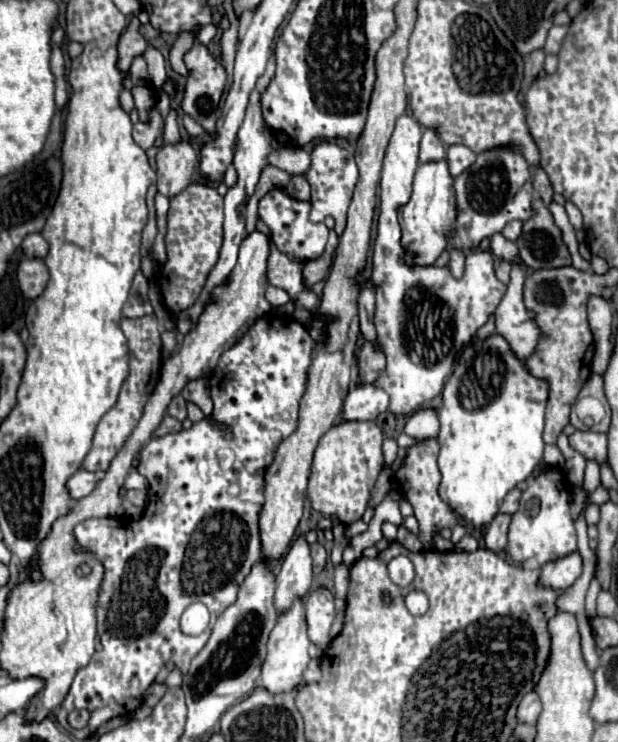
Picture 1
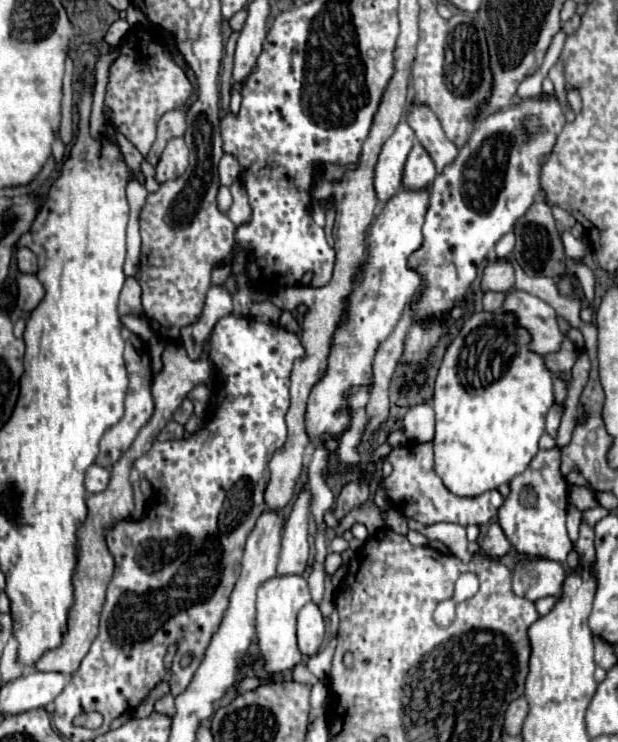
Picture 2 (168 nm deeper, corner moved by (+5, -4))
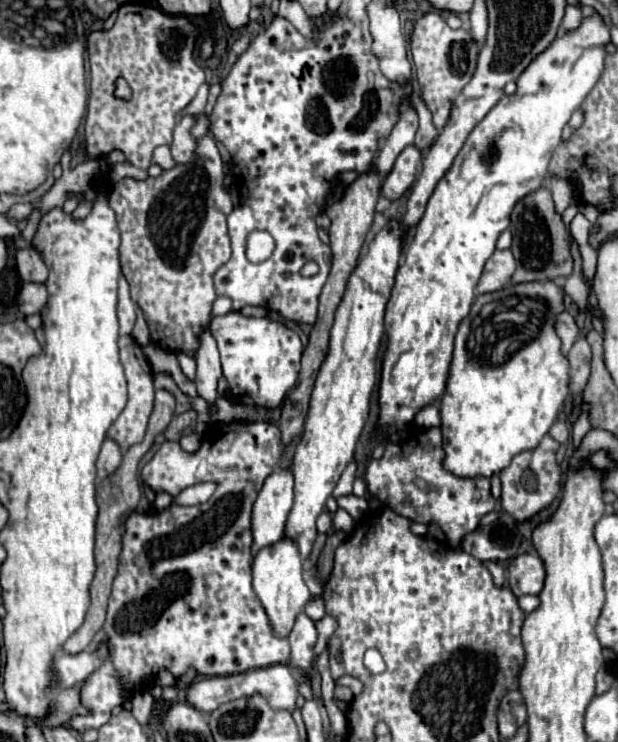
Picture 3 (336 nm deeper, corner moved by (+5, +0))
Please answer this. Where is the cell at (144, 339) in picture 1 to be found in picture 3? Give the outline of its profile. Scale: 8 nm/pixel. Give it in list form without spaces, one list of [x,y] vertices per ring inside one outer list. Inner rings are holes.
[[[121,336],[119,338],[119,350],[121,350],[121,362],[125,368],[125,378],[129,384],[129,402],[125,406],[125,410],[119,414],[119,418],[115,420],[115,424],[111,424],[111,428],[107,430],[107,438],[115,440],[119,444],[121,450],[127,450],[129,446],[137,444],[143,440],[145,436],[145,428],[147,428],[147,420],[153,412],[153,402],[155,402],[155,388],[153,388],[153,370],[143,354],[143,348],[131,338],[131,336]]]

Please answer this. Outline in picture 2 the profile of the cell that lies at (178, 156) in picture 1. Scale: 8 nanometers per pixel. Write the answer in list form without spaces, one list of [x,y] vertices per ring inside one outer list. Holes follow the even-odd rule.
[[[173,138],[167,142],[165,150],[163,150],[163,156],[157,164],[157,182],[163,182],[163,180],[171,180],[175,176],[181,176],[187,168],[187,158],[189,158],[189,152],[187,152],[187,146],[183,142],[183,138]]]

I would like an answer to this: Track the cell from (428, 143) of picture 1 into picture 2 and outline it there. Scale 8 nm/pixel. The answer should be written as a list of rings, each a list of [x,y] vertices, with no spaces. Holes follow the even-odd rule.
[[[415,144],[405,162],[401,186],[405,190],[421,190],[421,188],[429,186],[435,176],[437,176],[437,172],[435,172],[435,164],[433,164],[431,156],[427,156],[427,152],[421,144]]]

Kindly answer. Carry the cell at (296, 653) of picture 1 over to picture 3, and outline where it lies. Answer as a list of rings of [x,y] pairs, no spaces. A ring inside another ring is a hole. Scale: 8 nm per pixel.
[[[283,538],[279,544],[263,548],[255,556],[255,560],[253,560],[253,590],[267,612],[273,634],[279,638],[287,638],[295,624],[297,614],[305,608],[305,602],[311,596],[303,582],[301,556],[299,556],[299,550],[293,540]]]

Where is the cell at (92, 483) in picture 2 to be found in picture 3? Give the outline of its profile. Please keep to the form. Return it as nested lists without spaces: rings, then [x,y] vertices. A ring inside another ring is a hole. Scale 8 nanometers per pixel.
[[[105,440],[97,458],[97,478],[107,478],[121,464],[121,450],[113,440]]]

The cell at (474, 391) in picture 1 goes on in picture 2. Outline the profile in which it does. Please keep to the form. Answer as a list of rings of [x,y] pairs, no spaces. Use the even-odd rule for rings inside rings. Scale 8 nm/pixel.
[[[473,312],[459,328],[459,334],[449,344],[443,364],[435,380],[433,408],[437,420],[435,472],[441,476],[447,490],[457,496],[479,496],[495,490],[523,472],[537,454],[537,442],[545,432],[545,416],[553,404],[553,374],[545,366],[543,356],[531,352],[531,334],[519,326],[511,312]]]

